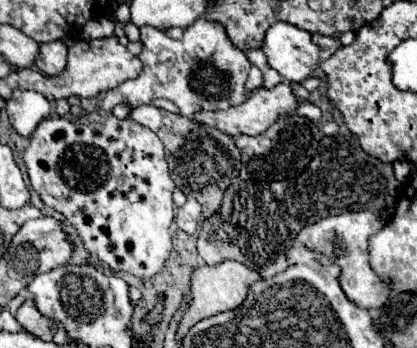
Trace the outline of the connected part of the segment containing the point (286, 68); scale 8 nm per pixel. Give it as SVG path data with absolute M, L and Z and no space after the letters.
M276 23L268 29L262 51L268 63L288 81L304 81L320 61L320 47L312 41L312 33L288 23Z

